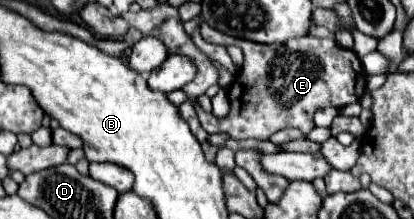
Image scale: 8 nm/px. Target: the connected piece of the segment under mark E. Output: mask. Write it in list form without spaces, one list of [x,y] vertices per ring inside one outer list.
[[[208,23],[200,25],[200,35],[210,43],[238,45],[244,51],[244,65],[228,93],[230,115],[218,119],[212,113],[204,113],[200,105],[194,105],[200,125],[208,133],[228,133],[236,141],[268,141],[272,133],[296,127],[304,137],[308,137],[314,129],[312,117],[320,107],[346,107],[360,101],[366,91],[366,75],[358,55],[336,45],[334,39],[316,39],[306,35],[288,43],[262,45],[220,33]]]

